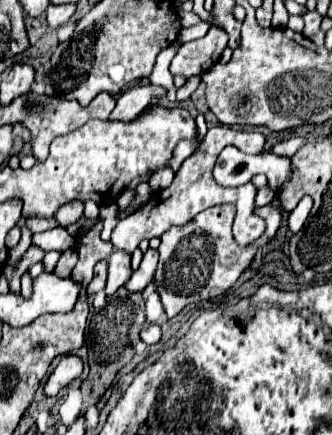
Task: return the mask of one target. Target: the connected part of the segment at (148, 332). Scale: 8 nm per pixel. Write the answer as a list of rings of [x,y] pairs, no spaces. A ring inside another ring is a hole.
[[[146,325],[142,331],[140,331],[140,339],[146,343],[146,345],[156,345],[160,341],[162,333],[160,333],[160,325]]]

